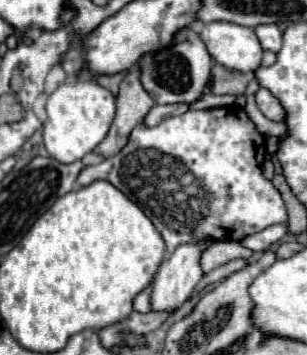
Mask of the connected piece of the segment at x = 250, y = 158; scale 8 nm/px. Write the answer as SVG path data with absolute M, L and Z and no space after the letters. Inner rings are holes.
M231 105L231 107L217 107L217 109L203 109L203 111L187 111L185 115L177 115L177 117L167 117L163 119L159 125L155 127L147 127L145 123L139 123L133 131L131 131L131 137L129 137L129 143L113 157L109 159L103 159L101 163L97 165L89 165L85 167L79 177L77 177L77 187L87 187L89 183L97 181L97 179L105 179L109 181L111 185L115 185L123 195L127 195L135 205L141 207L141 211L151 219L151 223L157 227L157 231L161 233L161 237L165 239L165 245L167 245L167 251L173 251L179 243L193 243L193 241L199 241L199 239L213 239L213 241L241 241L243 237L251 235L251 233L257 233L257 231L263 231L265 227L269 225L275 225L275 223L287 223L289 215L287 215L287 209L285 209L285 203L279 195L279 191L273 187L273 183L269 179L265 179L263 175L263 161L265 161L265 137L255 129L255 123L247 117L245 109L239 107L239 105Z

